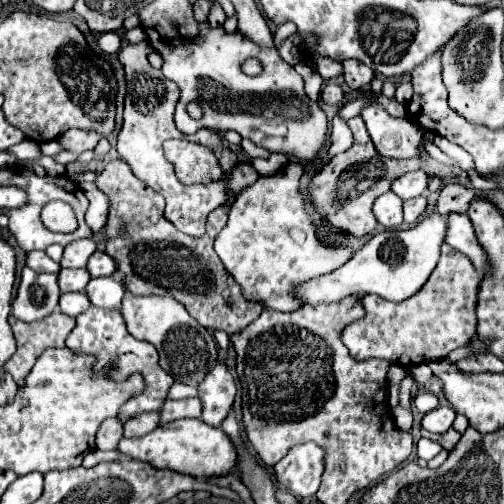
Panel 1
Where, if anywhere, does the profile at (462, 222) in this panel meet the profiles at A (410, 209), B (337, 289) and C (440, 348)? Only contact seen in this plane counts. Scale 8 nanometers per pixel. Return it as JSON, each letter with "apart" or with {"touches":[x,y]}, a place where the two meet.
{"A":"apart","B":{"touches":[446,229]},"C":{"touches":[454,248]}}

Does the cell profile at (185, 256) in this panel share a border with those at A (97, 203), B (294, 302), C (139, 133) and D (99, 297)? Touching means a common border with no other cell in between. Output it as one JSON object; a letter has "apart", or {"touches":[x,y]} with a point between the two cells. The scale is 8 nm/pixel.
{"A":{"touches":[108,203]},"B":{"touches":[223,263]},"C":{"touches":[164,203]},"D":{"touches":[124,284]}}

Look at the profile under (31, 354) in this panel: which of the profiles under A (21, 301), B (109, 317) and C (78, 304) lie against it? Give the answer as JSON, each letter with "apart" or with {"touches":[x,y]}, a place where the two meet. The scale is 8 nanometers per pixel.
{"A":{"touches":[31,321]},"B":{"touches":[70,332]},"C":{"touches":[66,313]}}

